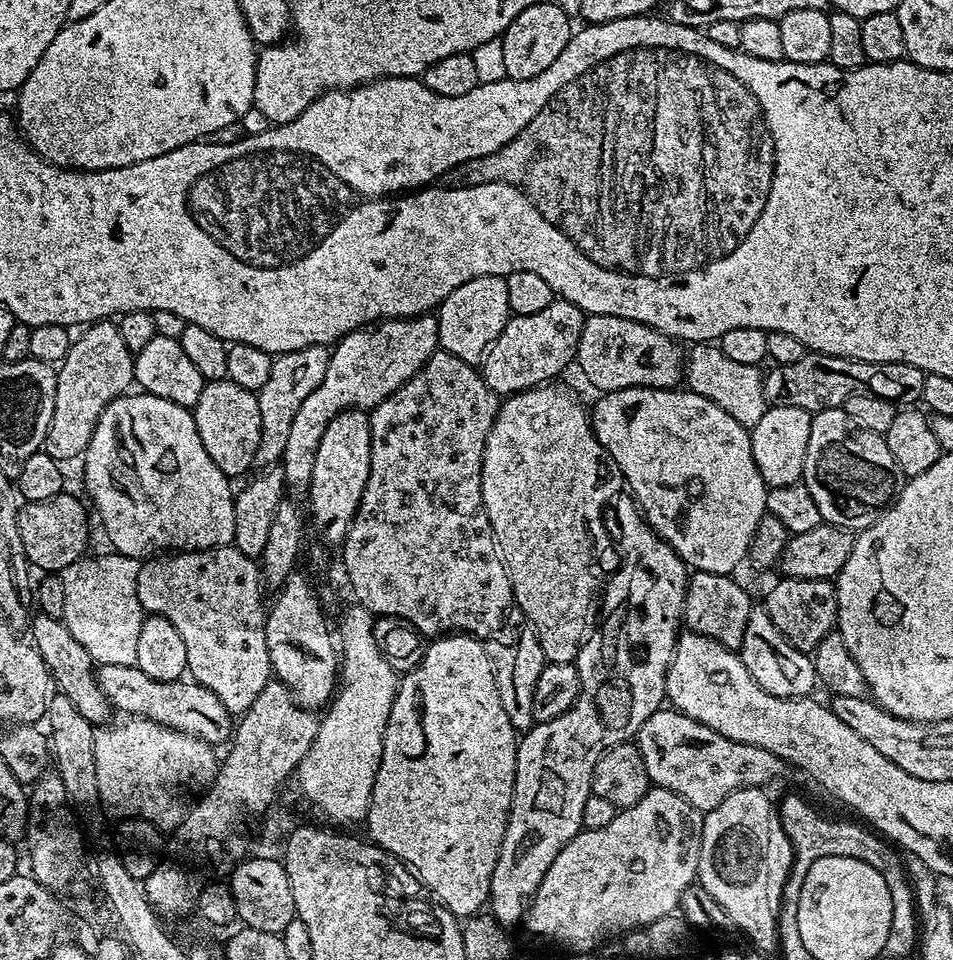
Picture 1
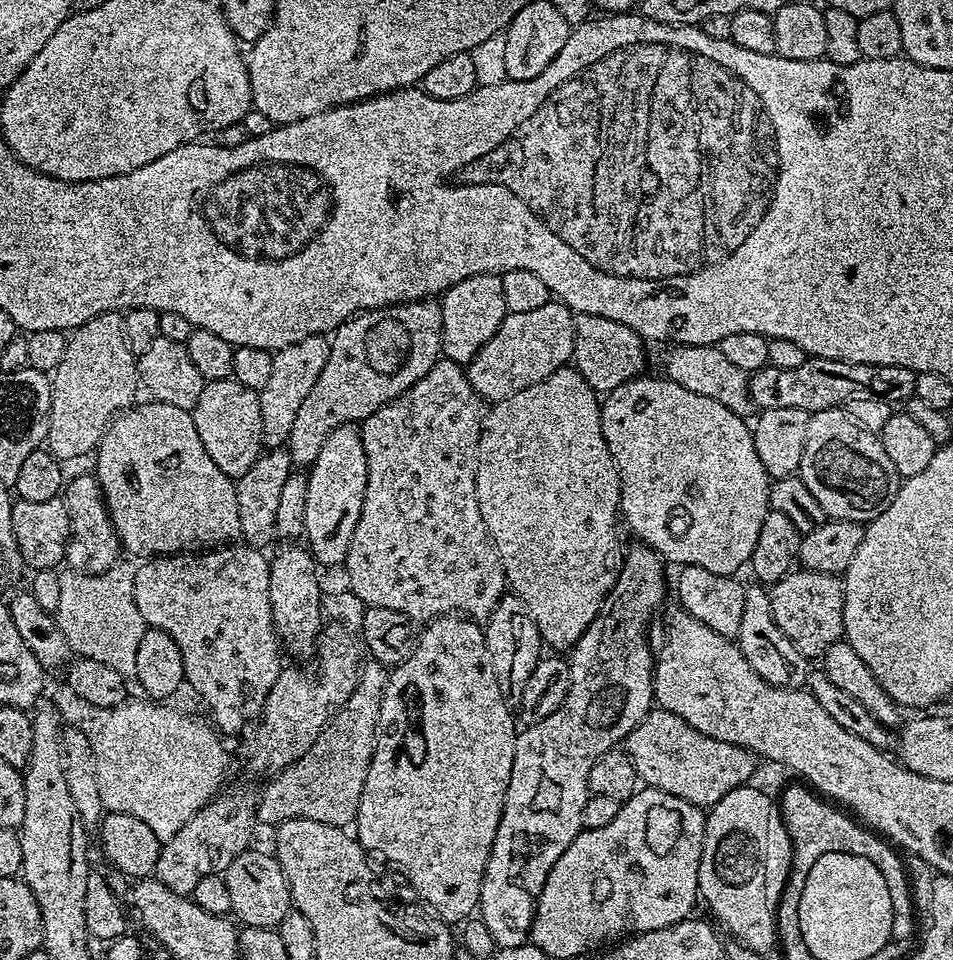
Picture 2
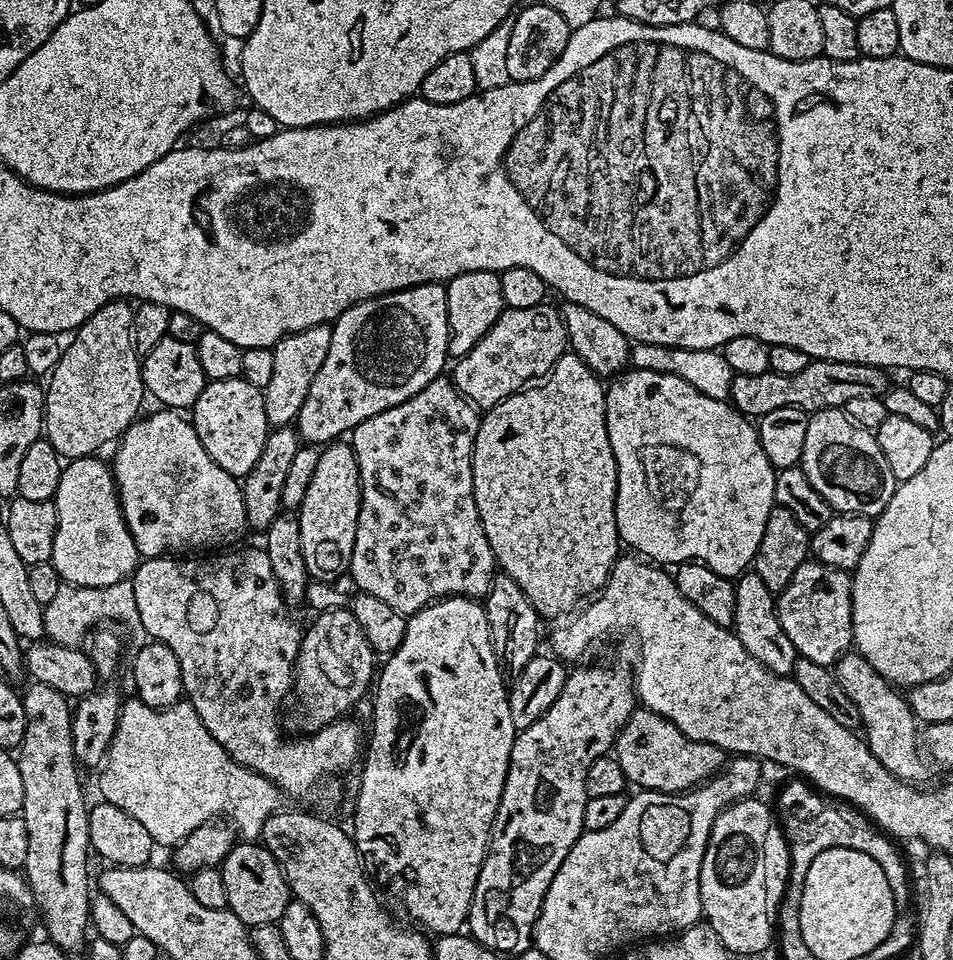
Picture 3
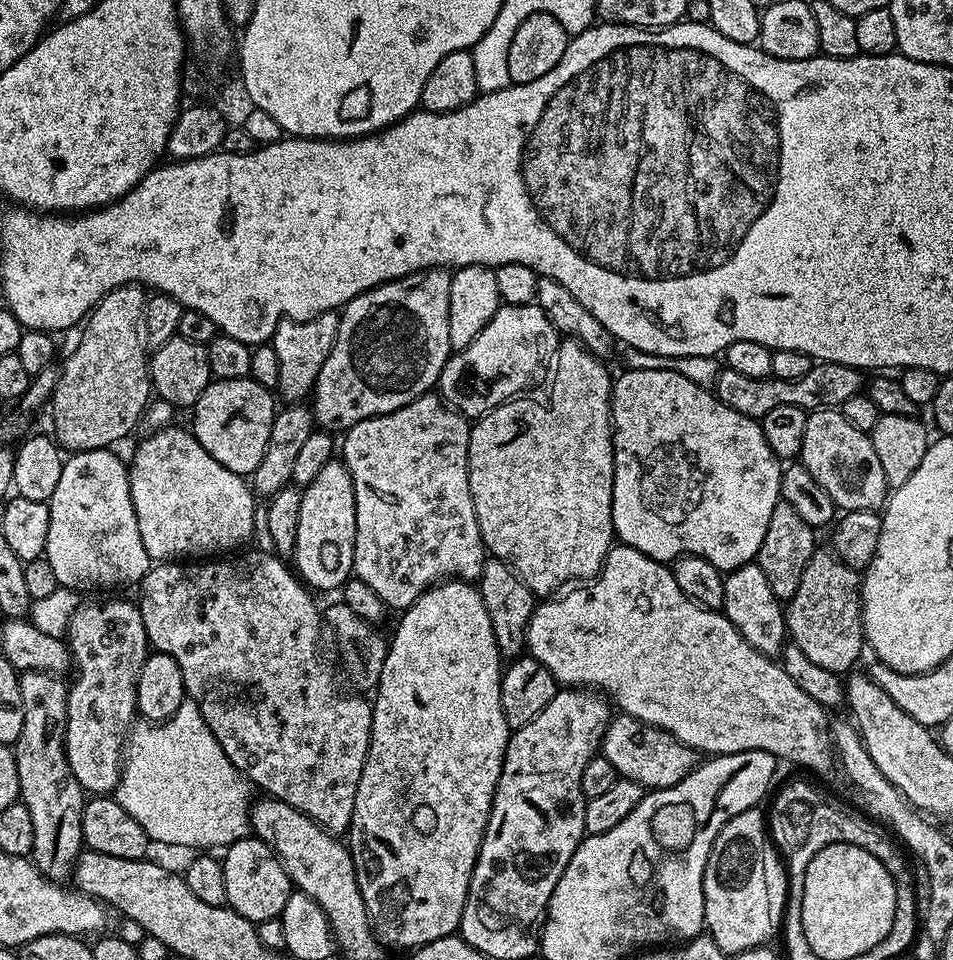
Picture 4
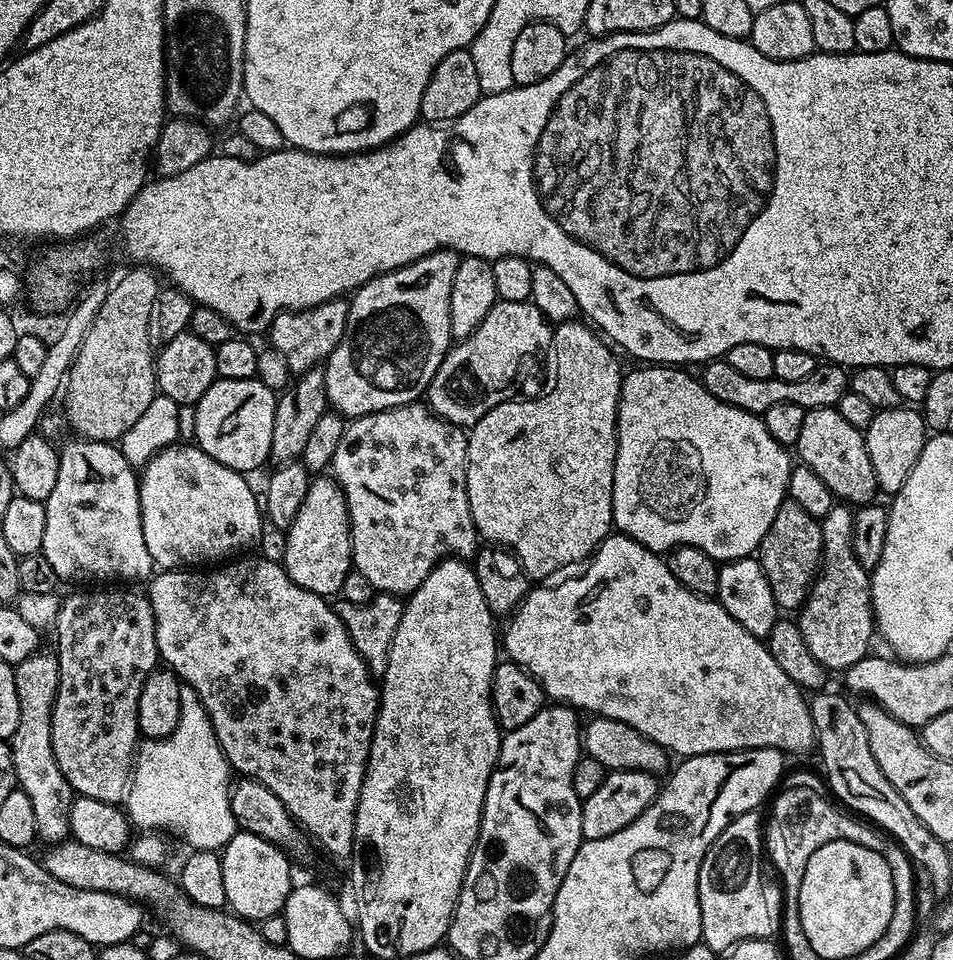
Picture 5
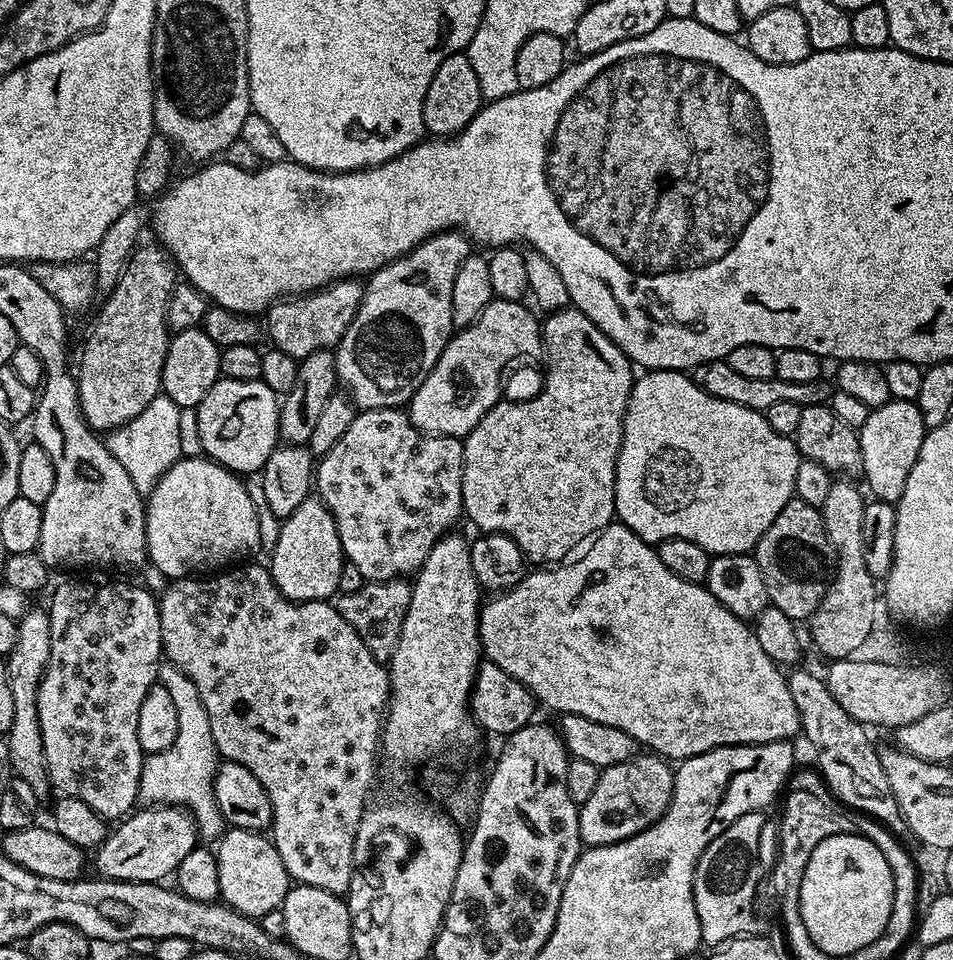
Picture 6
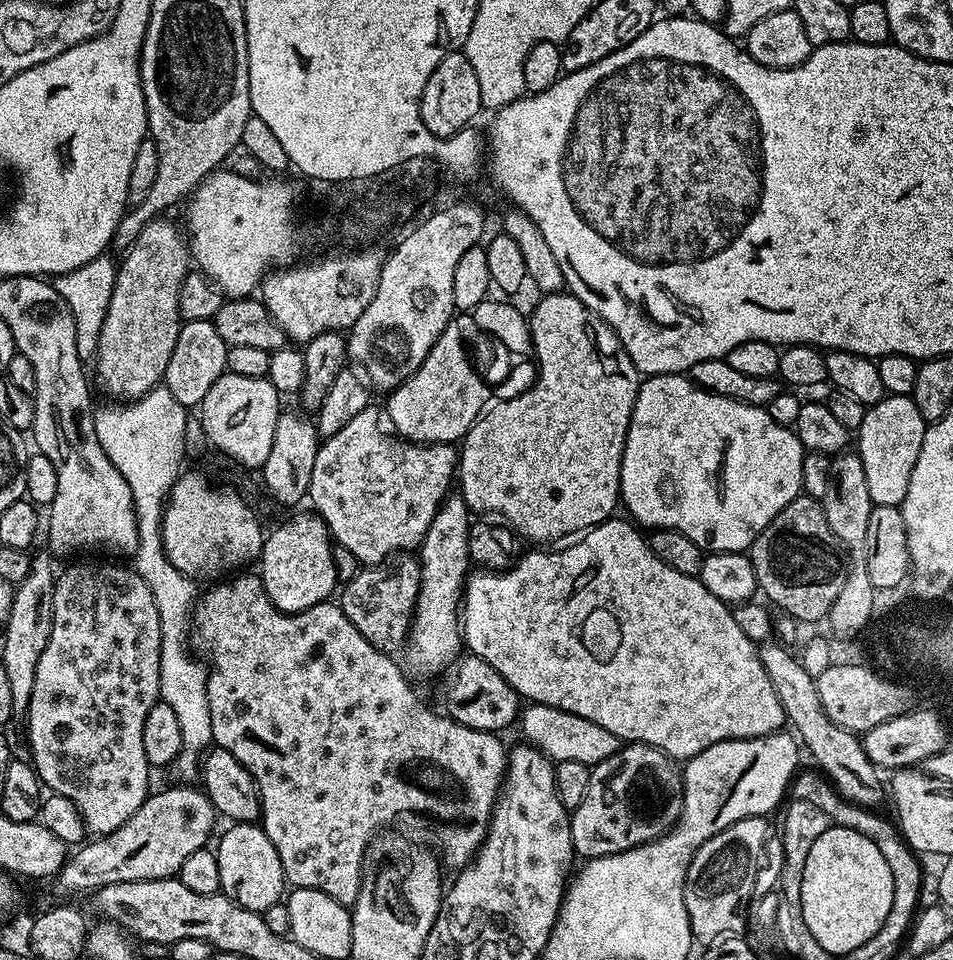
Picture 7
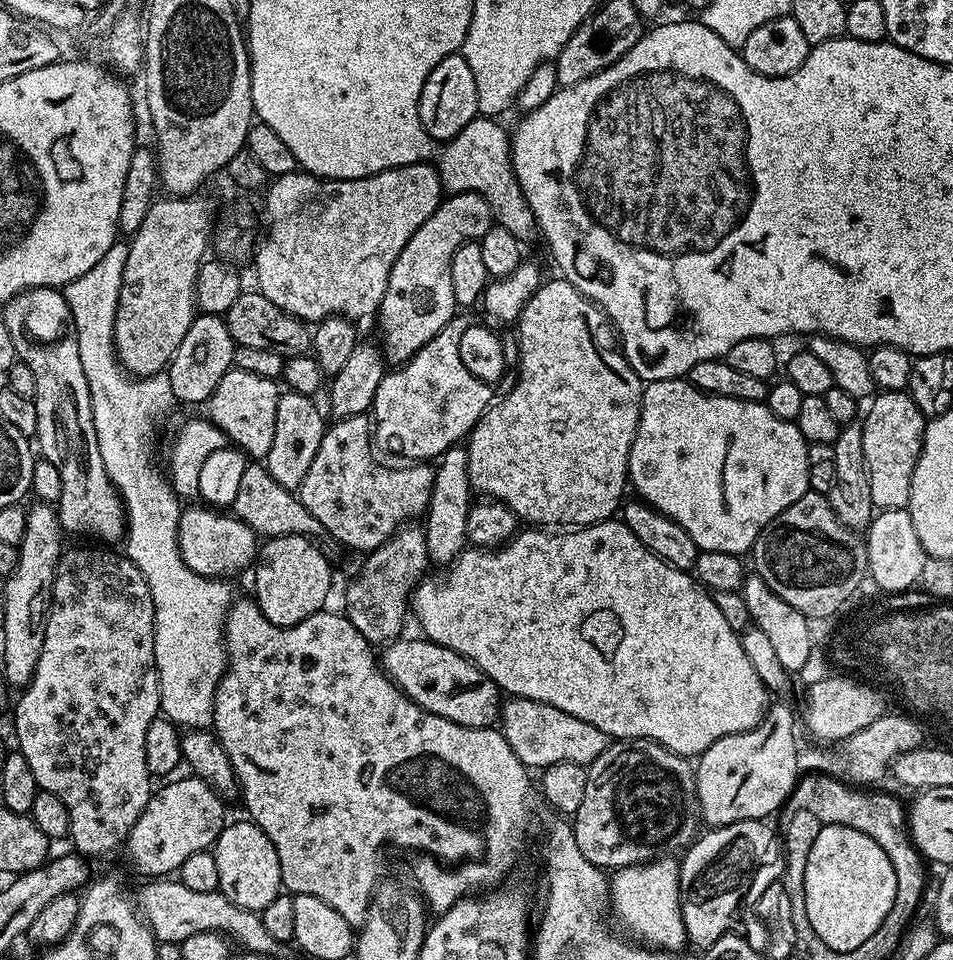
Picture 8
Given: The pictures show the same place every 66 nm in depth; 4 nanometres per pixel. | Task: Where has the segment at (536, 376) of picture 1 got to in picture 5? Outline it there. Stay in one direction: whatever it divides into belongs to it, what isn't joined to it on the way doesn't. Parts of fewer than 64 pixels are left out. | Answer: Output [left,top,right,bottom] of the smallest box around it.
[426,299,553,426]

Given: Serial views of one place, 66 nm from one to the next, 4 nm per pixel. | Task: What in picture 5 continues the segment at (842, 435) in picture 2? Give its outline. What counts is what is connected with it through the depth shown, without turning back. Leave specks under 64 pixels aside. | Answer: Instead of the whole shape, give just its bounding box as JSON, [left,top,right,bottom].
[795,408,878,506]

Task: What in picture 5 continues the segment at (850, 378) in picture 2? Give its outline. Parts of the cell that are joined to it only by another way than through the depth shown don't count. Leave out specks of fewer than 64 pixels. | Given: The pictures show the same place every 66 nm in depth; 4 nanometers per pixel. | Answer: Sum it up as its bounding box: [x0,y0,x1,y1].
[702,358,850,414]

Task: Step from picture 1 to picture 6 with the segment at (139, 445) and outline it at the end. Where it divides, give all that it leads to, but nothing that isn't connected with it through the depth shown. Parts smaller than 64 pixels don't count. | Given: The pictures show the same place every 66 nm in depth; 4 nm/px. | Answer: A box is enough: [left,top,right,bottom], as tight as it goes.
[146,455,260,578]

